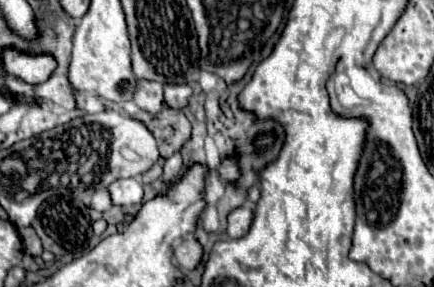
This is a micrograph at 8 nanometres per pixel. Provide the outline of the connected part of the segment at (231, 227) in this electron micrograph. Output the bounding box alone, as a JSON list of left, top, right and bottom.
[227,207,253,237]

